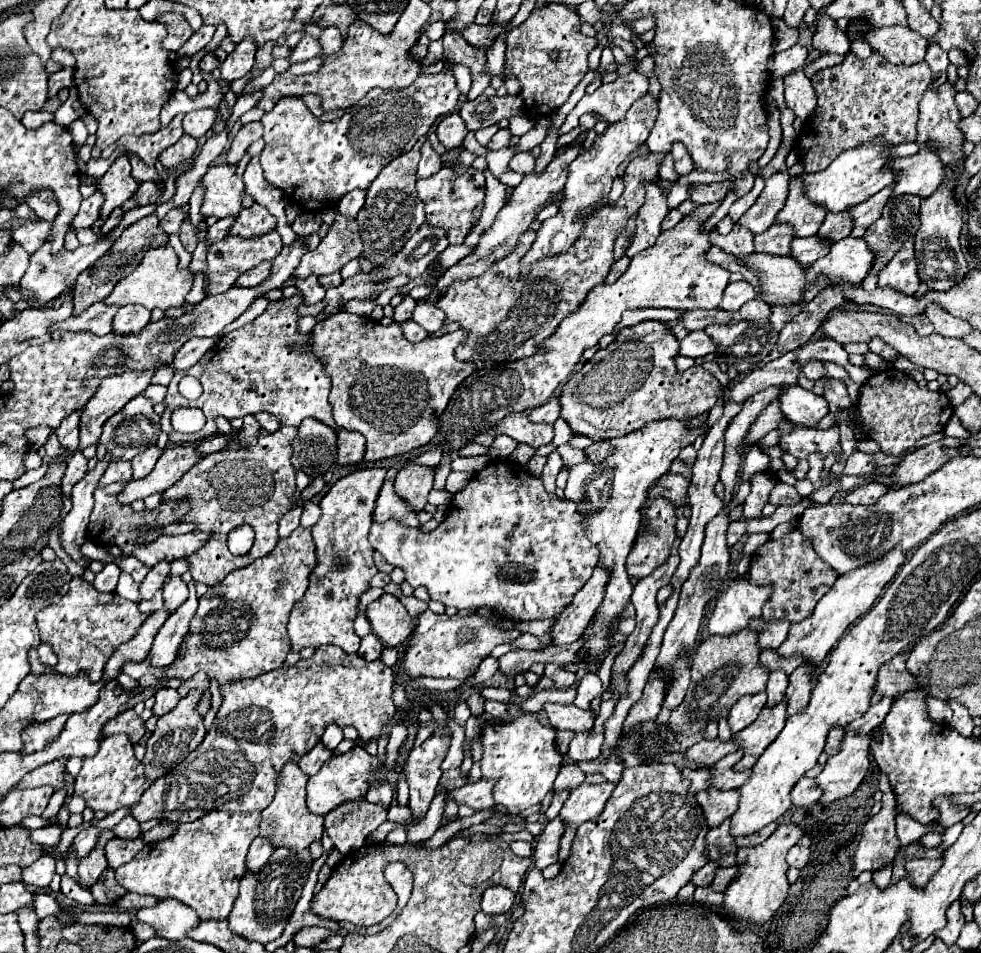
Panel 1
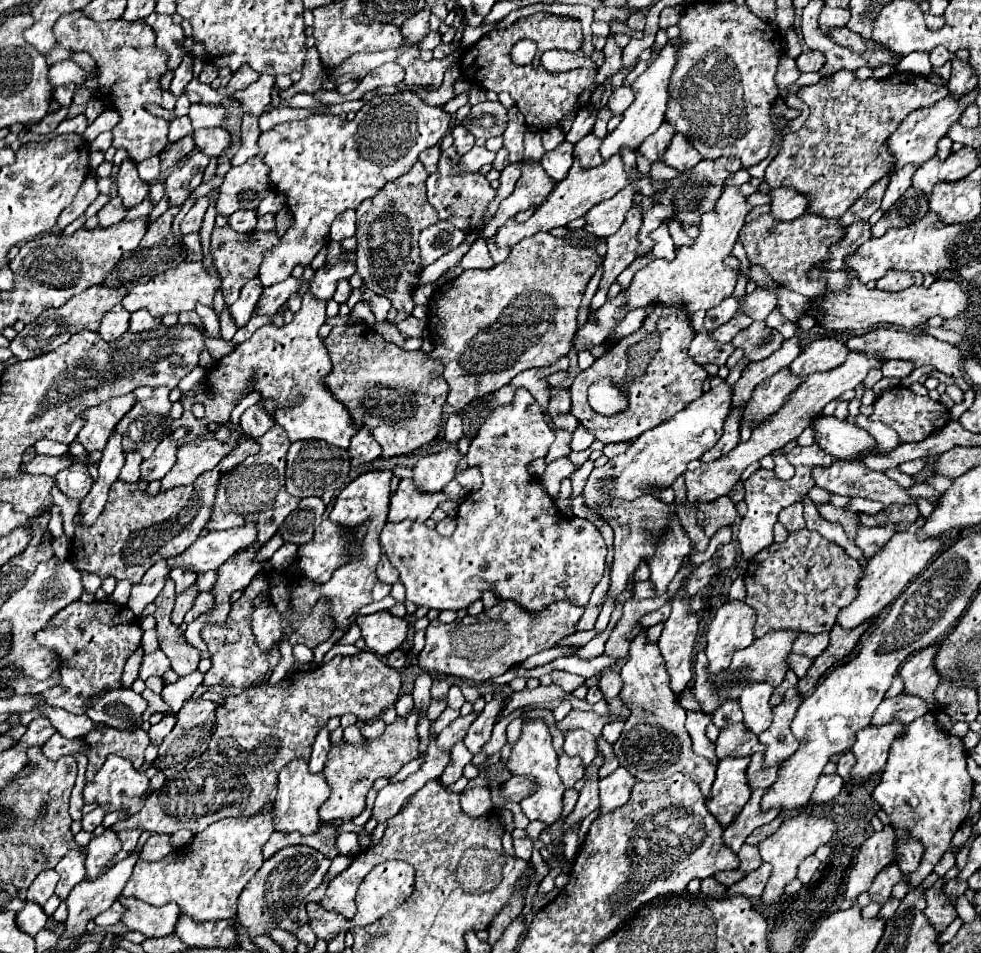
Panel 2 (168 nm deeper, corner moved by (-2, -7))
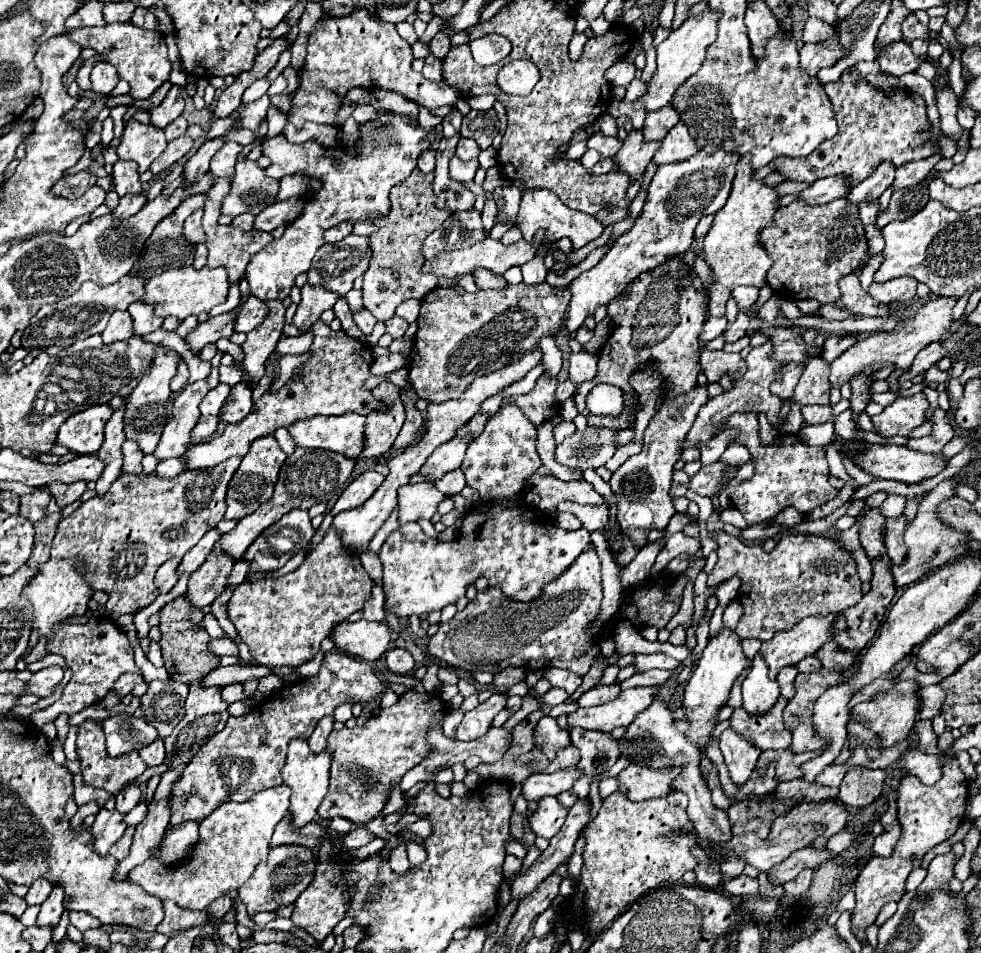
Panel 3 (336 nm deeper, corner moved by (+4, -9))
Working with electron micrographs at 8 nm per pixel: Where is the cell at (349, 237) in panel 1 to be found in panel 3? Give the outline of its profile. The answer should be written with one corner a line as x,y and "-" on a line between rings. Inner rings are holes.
250,295
238,309
236,309
236,319
234,319
234,329
236,333
248,333
254,327
258,327
268,315
268,307
264,301
258,297

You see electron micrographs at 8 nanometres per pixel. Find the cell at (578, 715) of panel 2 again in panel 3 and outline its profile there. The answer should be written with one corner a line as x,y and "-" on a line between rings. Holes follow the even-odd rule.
658,687
626,689
620,693
620,697
616,701
610,701
600,707
578,709
578,711
570,713
568,723
570,723
570,727
580,725
584,729
610,733
616,727
630,725
638,713
646,711
652,705
658,691
660,691

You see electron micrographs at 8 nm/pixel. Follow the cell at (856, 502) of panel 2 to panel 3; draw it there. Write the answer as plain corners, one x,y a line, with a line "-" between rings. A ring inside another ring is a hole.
888,495
888,499
880,505
880,511
884,513
884,517
898,519
898,517
904,515
904,507
906,507
906,497
902,497
902,495

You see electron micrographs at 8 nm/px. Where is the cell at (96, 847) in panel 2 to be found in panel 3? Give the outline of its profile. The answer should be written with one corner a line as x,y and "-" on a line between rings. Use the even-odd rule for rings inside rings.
102,809
96,815
96,821
92,825
92,835
94,835
94,849
100,855
106,855
108,849
124,835
126,823
124,823
124,815
108,809

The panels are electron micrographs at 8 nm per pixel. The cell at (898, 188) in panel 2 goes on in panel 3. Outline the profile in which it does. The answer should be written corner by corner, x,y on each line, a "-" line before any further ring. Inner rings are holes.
936,153
936,155
932,155
932,157
920,159
920,161
910,161
910,163
906,163
906,165
900,165
900,167
896,169
894,189
904,189
904,187
912,187
912,185
920,183
940,159
942,159
942,155

